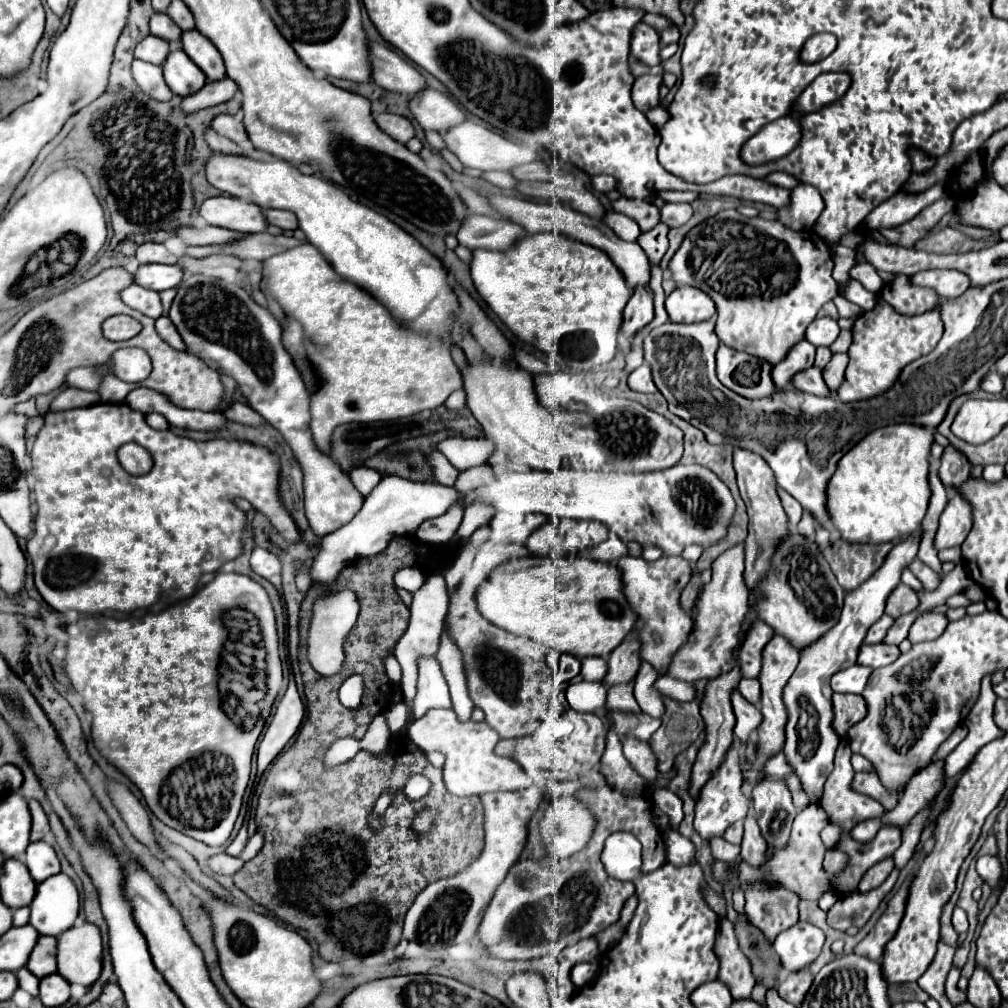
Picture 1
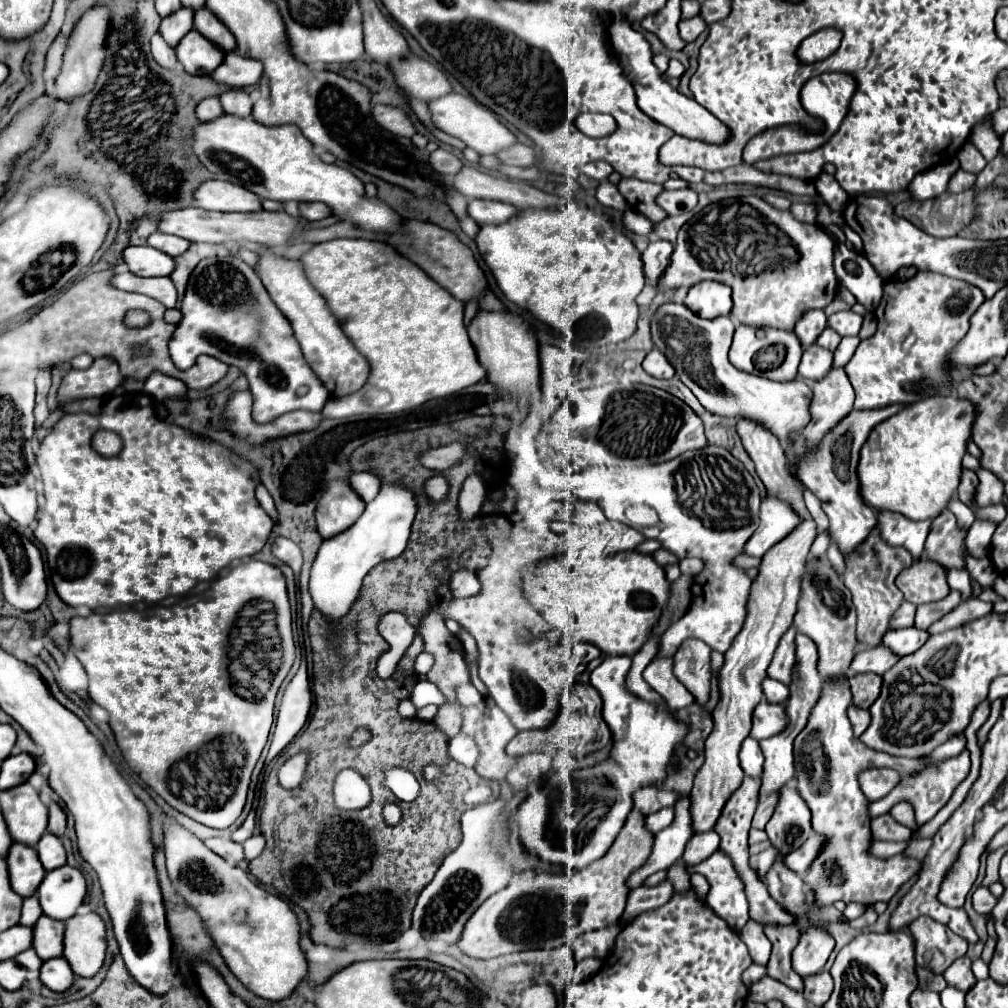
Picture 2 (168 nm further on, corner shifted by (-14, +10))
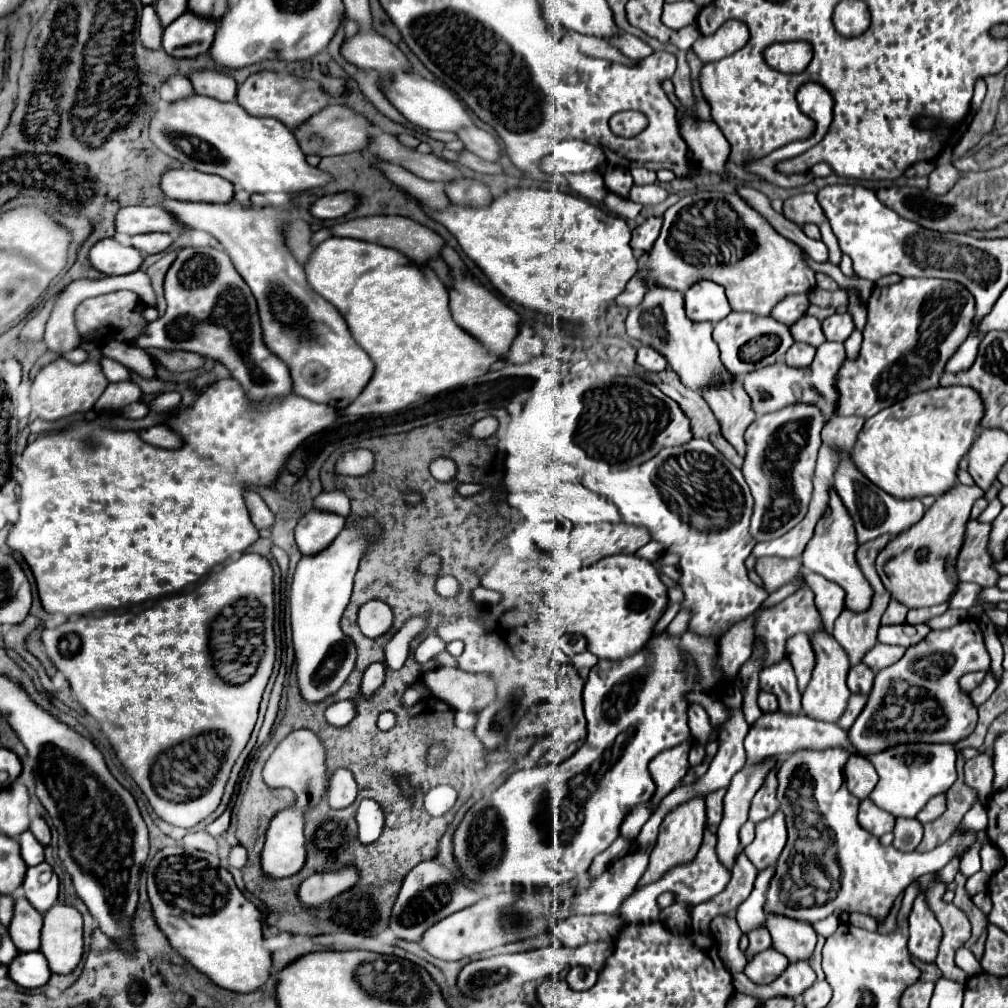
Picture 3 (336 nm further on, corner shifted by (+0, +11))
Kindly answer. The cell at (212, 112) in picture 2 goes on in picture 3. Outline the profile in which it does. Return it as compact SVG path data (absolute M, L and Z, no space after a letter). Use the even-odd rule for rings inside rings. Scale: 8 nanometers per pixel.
M172 77L168 83L164 83L164 89L160 89L160 97L164 103L176 103L180 99L196 95L190 79L186 77Z

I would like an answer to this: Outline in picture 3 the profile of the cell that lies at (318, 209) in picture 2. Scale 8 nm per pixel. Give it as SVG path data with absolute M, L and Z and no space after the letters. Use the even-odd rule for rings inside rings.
M352 193L324 195L310 205L310 215L316 219L336 219L348 213L356 205L356 197Z

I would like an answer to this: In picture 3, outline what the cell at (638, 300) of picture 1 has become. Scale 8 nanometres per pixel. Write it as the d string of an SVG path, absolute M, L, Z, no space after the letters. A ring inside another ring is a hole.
M650 217L646 221L642 221L634 231L632 231L632 241L630 247L638 253L648 253L654 245L654 241L658 239L662 227L662 219L660 217Z

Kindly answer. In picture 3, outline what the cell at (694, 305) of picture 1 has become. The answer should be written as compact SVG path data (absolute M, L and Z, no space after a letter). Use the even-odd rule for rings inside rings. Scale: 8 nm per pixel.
M698 281L684 293L684 307L688 319L694 321L722 321L732 309L724 295L724 287L712 281Z

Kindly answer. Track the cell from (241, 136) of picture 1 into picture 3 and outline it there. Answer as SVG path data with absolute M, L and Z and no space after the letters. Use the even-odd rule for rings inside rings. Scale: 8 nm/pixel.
M200 71L196 75L190 75L190 81L198 95L206 95L218 101L234 101L238 85L232 77L218 73L218 71Z

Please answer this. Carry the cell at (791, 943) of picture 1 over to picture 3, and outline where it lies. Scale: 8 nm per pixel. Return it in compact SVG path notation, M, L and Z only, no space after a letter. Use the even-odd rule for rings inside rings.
M794 961L788 963L788 967L784 969L784 973L769 985L757 985L750 987L747 995L751 995L760 1000L768 1000L778 995L790 995L794 999L798 999L802 995L802 991L812 985L816 981L816 973L810 967L808 961Z

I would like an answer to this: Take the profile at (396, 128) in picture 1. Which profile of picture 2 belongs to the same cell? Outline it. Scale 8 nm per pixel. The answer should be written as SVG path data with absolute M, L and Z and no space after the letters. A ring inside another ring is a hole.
M376 104L376 106L372 106L372 116L374 116L374 122L378 122L378 126L382 126L384 130L388 130L396 136L412 138L416 132L412 122L408 120L408 116L400 108Z

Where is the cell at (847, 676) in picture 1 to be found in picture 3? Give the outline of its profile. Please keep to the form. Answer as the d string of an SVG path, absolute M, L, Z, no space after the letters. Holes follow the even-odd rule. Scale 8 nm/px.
M876 643L864 657L862 657L862 663L868 665L874 673L896 663L902 655L904 655L904 647L892 647L892 645L882 645L882 643Z

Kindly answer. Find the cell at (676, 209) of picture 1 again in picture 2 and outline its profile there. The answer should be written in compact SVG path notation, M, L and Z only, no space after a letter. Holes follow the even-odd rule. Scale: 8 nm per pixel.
M690 188L682 190L662 190L656 198L656 204L670 216L678 216L682 212L692 210L698 204L698 194Z

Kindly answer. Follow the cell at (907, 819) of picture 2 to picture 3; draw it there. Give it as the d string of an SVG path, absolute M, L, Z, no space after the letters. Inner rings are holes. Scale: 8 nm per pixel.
M896 817L894 847L900 851L914 851L922 839L922 823L908 817Z

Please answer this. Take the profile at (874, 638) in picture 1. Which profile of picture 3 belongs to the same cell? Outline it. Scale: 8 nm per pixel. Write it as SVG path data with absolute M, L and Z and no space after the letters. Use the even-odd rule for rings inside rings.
M892 599L890 601L890 605L888 605L888 609L884 611L884 615L882 615L882 625L896 625L896 623L904 623L906 619L904 619L904 615L908 613L908 607L906 605L902 605L902 603L898 603L896 599Z

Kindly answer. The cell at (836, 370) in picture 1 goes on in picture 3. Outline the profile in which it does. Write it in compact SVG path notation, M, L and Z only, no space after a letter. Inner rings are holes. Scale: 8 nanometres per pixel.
M792 403L756 419L756 423L748 427L748 455L744 459L742 473L754 497L754 515L750 525L754 541L782 537L804 519L812 495L812 475L818 449L822 445L820 433L824 423L826 415L820 407L810 403Z

